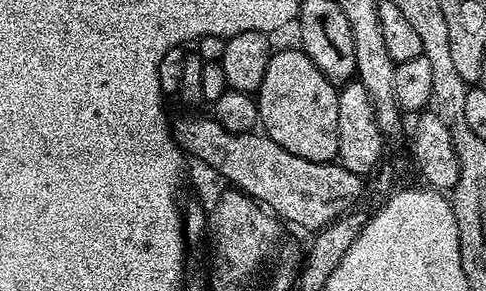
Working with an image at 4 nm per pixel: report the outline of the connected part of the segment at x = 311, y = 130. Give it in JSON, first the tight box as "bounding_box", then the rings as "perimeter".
{"bounding_box":[257,48,339,163],"perimeter":[[[302,48],[272,52],[269,67],[265,67],[265,79],[257,91],[257,100],[259,125],[265,136],[277,143],[277,147],[285,147],[285,151],[313,163],[334,162],[338,158],[339,89]]]}

